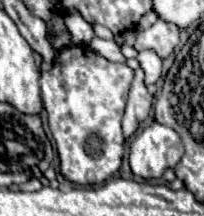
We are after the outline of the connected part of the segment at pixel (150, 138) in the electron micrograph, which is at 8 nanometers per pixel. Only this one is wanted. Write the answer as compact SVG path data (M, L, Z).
M152 122L130 142L130 168L138 178L160 178L184 154L182 140L172 128Z

